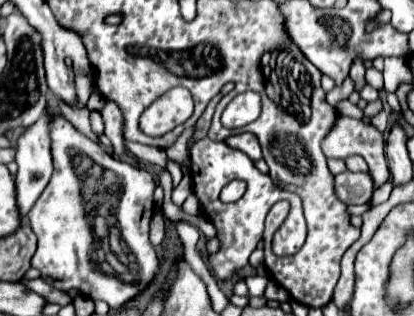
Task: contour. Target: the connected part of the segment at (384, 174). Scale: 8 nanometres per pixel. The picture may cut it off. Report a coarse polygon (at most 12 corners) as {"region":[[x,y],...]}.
{"region":[[337,115],[327,159],[361,155],[377,187],[389,179],[385,139],[365,121]]}

